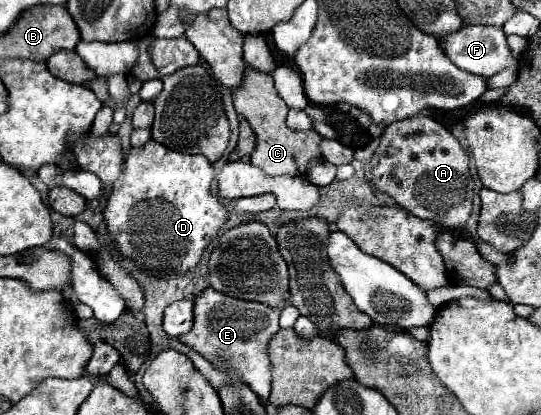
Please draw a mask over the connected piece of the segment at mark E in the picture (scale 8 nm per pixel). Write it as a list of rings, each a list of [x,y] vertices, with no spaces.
[[[207,287],[195,297],[193,309],[193,329],[179,337],[179,341],[203,355],[209,363],[219,365],[221,361],[229,363],[231,373],[245,381],[261,399],[269,399],[271,391],[271,361],[267,355],[267,347],[271,337],[279,331],[279,313],[287,305],[283,301],[281,307],[267,307],[263,303],[241,301],[223,293],[217,293],[213,287]]]

